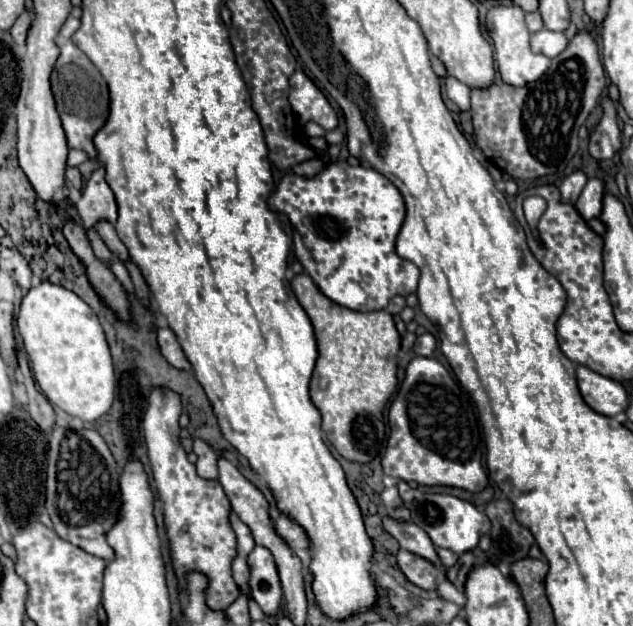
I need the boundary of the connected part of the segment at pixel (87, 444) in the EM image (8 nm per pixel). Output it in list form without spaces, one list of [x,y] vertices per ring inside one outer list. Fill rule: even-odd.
[[[56,425],[50,433],[48,469],[46,469],[46,511],[54,523],[54,531],[64,541],[78,545],[80,549],[114,561],[114,549],[108,545],[106,535],[118,523],[122,493],[120,471],[116,461],[94,429],[72,431],[64,425]]]

